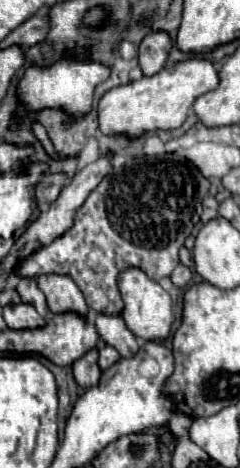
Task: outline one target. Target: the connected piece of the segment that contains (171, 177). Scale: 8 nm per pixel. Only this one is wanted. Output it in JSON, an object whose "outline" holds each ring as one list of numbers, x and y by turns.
{"outline":[[171,153,149,157,145,161,135,161,121,171,113,171,107,175,99,187,87,197,83,207,75,215,73,227,57,237,51,245,37,249,31,257,27,257,19,273,23,277,33,277,33,275,45,275,45,273,59,273,59,275,69,275,85,295,85,301,89,309,95,313,103,315,121,315,124,303,121,301,117,277,129,267,139,267,149,275,151,281,159,281,163,277,169,277,173,269,179,265,177,251,183,247,183,241,191,235,193,227,199,223,199,207,201,201,209,193,209,181,199,173,199,169,185,161,179,159]]}

